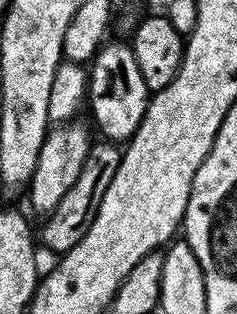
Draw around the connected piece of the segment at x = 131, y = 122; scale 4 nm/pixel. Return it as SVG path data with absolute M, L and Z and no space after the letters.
M110 41L102 45L87 70L87 106L93 109L93 122L102 139L114 144L128 143L149 107L151 92L135 64L132 45Z

